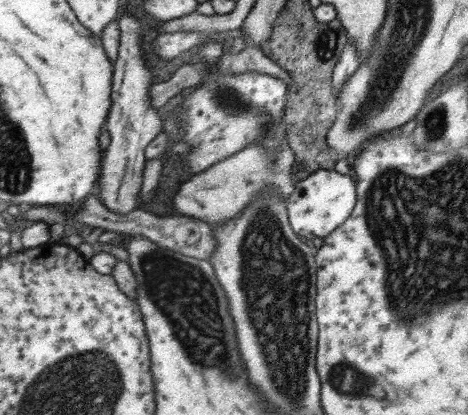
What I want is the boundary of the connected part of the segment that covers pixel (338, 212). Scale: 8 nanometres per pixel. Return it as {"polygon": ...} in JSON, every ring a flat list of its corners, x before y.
{"polygon":[[334,169,315,170,310,176,296,180,289,192,285,200,287,221,298,236,305,239,311,239,313,236,323,238,348,218,355,202,355,184,347,174,336,173]]}

